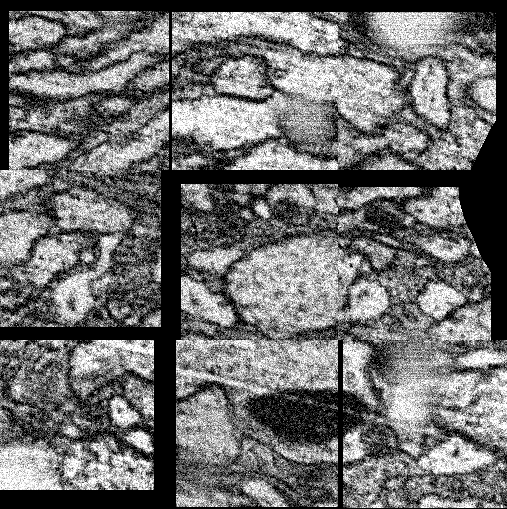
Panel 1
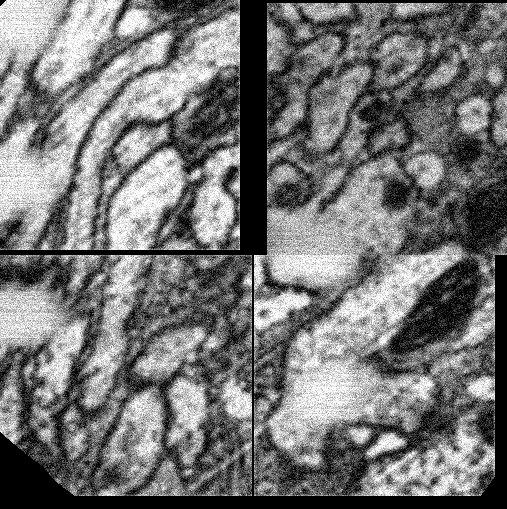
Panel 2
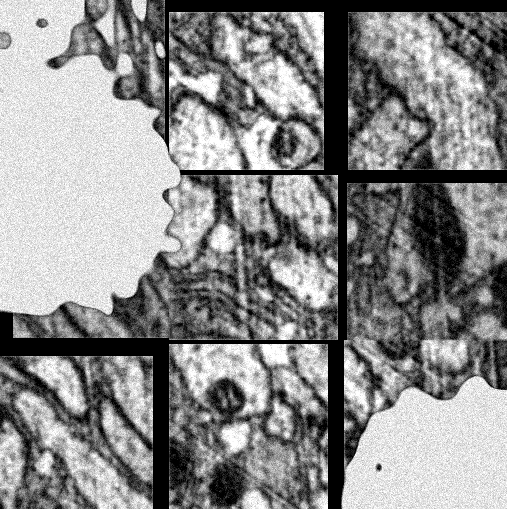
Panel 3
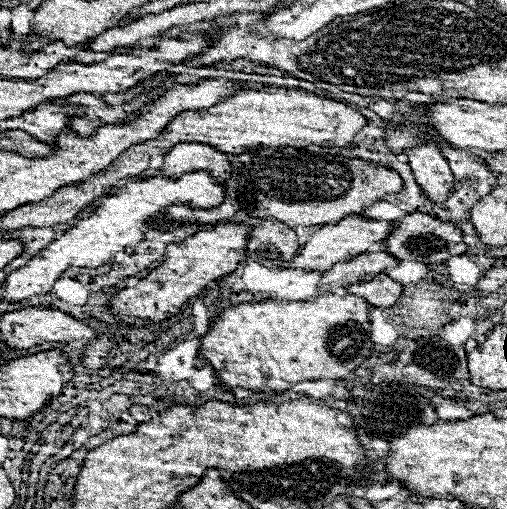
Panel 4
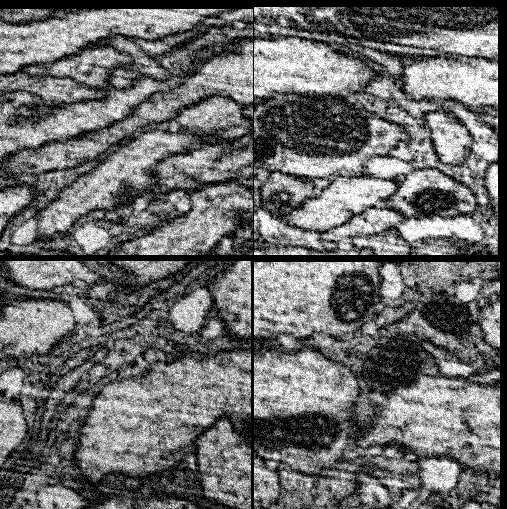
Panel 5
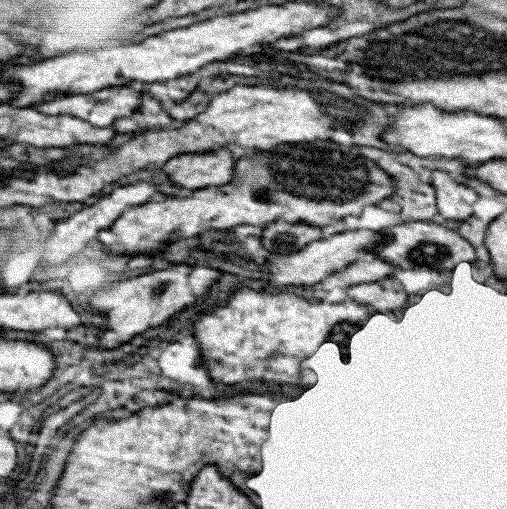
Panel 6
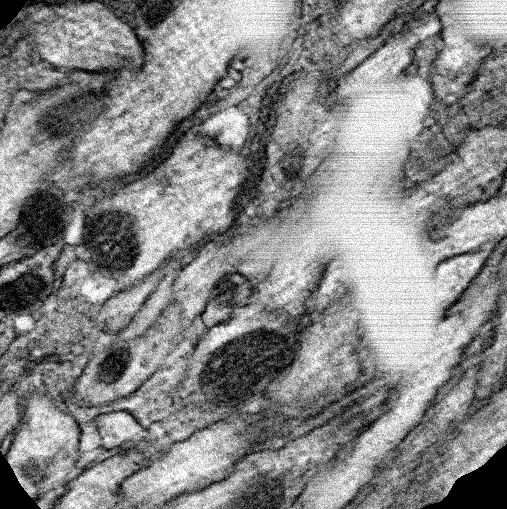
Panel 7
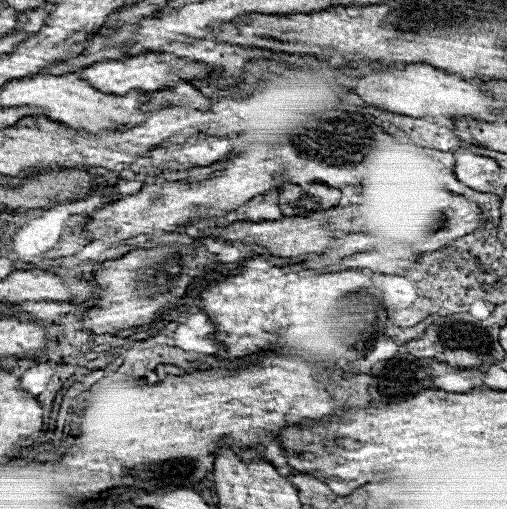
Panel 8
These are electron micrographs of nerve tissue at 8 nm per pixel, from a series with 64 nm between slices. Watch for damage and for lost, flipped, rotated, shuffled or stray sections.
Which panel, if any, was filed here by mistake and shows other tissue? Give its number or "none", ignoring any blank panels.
none

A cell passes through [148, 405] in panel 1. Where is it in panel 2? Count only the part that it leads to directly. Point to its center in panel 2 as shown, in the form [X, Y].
[404, 401]

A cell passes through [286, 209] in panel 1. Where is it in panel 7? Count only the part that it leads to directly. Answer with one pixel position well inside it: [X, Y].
[233, 289]

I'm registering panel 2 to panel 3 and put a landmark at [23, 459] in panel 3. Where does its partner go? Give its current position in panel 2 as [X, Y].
[147, 358]

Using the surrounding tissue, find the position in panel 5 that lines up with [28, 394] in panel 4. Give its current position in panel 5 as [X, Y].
[44, 333]

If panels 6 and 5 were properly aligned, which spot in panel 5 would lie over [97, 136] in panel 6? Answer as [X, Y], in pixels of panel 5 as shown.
[98, 97]

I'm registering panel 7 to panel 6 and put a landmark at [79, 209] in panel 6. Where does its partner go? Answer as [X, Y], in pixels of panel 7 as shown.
[403, 184]

